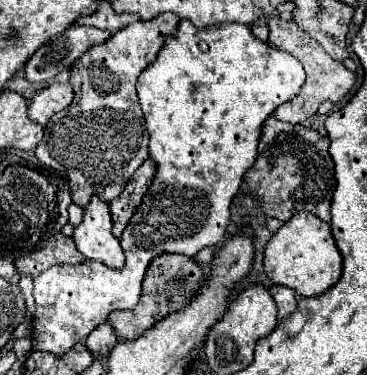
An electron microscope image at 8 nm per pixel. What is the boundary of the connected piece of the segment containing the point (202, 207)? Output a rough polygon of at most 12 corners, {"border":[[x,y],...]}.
{"border":[[181,20],[137,80],[155,176],[123,270],[33,278],[33,348],[215,248],[263,122],[305,84],[243,24]]}

